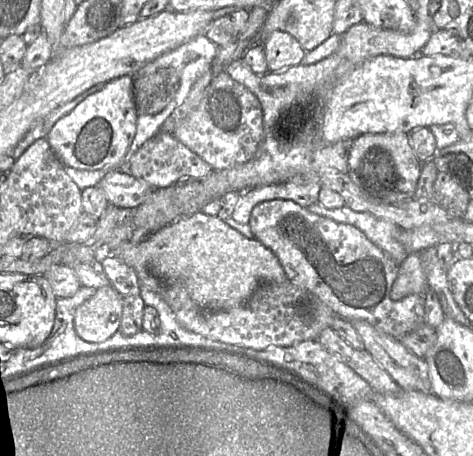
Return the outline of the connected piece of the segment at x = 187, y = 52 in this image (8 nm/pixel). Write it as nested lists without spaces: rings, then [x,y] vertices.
[[[198,35],[179,47],[162,54],[131,76],[138,118],[136,134],[126,154],[124,164],[129,162],[147,140],[161,130],[167,118],[183,104],[195,82],[210,68],[217,51],[218,46],[208,37]]]

